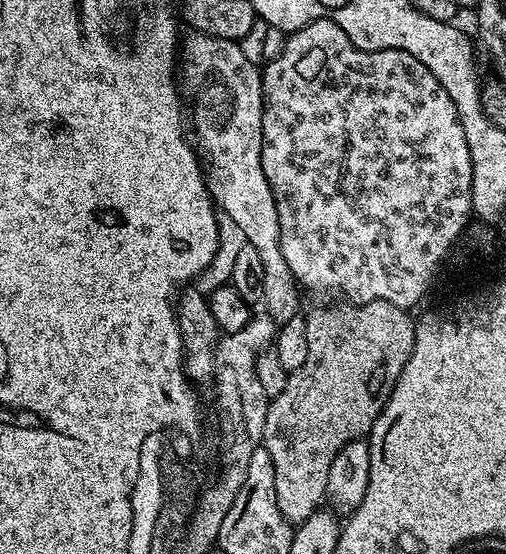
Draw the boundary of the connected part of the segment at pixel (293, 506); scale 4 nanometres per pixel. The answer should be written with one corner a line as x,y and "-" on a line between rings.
372,301
366,305
354,305
352,303
341,303
338,309
321,309
314,317
305,317
307,327
307,363
303,367
292,370
287,379
287,387
283,387
283,395
272,398
269,402
267,419
263,427
261,436
263,447
271,455
271,463
275,463
275,495
279,503
279,511
290,523
300,523
305,521
315,512
318,512
320,501
324,502
327,497
327,475
331,471
331,462
335,460
335,455
347,447
347,443
368,438
373,431
373,424
379,419
387,399
393,393
397,380
403,375
403,367
407,367
407,359
415,347
415,321
406,310
395,307
386,301

